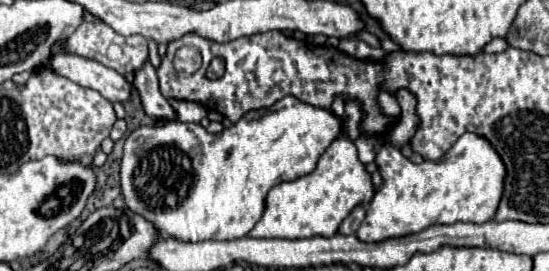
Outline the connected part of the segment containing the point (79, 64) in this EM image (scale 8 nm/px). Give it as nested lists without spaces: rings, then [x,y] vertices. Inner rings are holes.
[[[61,41],[55,43],[55,51],[51,55],[51,67],[57,75],[63,75],[83,87],[91,87],[99,91],[111,103],[115,101],[125,103],[131,99],[133,83],[129,83],[123,75],[97,61],[65,53]]]

